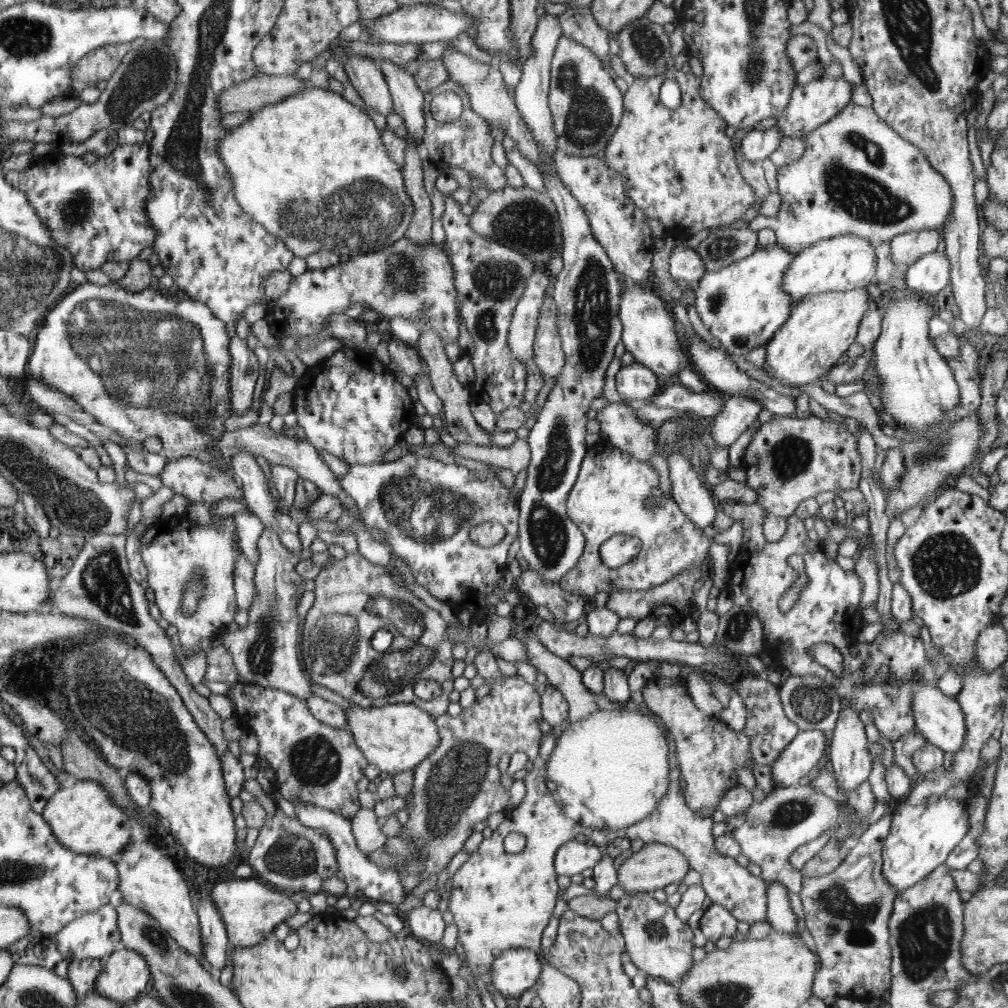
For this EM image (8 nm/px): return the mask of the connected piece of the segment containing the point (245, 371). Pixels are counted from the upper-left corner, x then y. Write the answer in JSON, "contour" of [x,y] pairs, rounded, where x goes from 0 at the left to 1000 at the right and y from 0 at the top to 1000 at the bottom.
{"contour":[[[236,331],[229,335],[228,337],[228,351],[229,351],[229,374],[228,374],[228,403],[232,405],[233,412],[240,412],[244,408],[246,409],[249,406],[251,400],[252,393],[252,382],[254,381],[254,377],[256,377],[256,368],[257,368],[257,359],[254,353],[253,348],[248,347],[246,345],[245,337],[240,337]]]}

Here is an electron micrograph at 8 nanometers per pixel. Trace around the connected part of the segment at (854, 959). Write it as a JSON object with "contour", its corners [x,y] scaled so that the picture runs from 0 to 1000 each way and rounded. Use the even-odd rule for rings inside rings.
{"contour":[[[882,805],[871,815],[859,819],[827,865],[813,871],[796,872],[794,891],[798,915],[814,950],[813,962],[807,972],[808,989],[875,989],[877,982],[884,977],[882,911],[885,909],[889,883],[875,867],[874,847],[885,819],[885,810]]]}

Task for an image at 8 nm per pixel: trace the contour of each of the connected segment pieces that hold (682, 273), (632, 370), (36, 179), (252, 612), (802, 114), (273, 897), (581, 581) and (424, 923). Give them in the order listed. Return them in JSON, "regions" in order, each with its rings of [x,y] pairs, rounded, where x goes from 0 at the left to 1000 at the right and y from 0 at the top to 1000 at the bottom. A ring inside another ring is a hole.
{"regions":[[[[678,243],[669,245],[664,256],[664,270],[668,278],[683,279],[683,281],[690,281],[698,275],[700,266],[696,256],[690,252],[690,248]]],[[[629,358],[622,363],[617,362],[610,373],[610,380],[613,390],[617,397],[635,397],[643,396],[652,392],[651,387],[653,387],[653,375],[650,369],[647,369],[644,365],[641,365],[638,361]]],[[[144,141],[132,144],[115,143],[111,152],[97,155],[92,163],[86,163],[81,156],[57,150],[50,156],[31,163],[25,169],[9,170],[5,177],[18,188],[24,189],[55,240],[66,247],[77,268],[86,270],[101,266],[105,260],[131,258],[136,256],[143,246],[152,244],[157,231],[149,222],[144,209],[150,189],[149,152],[149,144]]],[[[263,524],[254,539],[256,546],[256,558],[253,561],[253,582],[254,591],[250,598],[249,604],[246,605],[246,620],[242,624],[237,624],[231,628],[224,628],[221,633],[221,640],[230,648],[232,659],[236,669],[252,677],[249,679],[258,680],[259,682],[269,683],[272,685],[281,685],[285,688],[295,690],[297,693],[304,695],[310,688],[308,680],[310,677],[301,665],[300,654],[296,648],[296,633],[298,633],[298,614],[294,607],[294,600],[302,585],[302,574],[294,568],[293,562],[308,552],[306,546],[302,546],[300,551],[292,551],[282,540],[280,540],[276,530],[269,524]]],[[[837,76],[829,78],[812,77],[800,83],[790,83],[786,88],[785,98],[777,109],[777,114],[772,117],[770,124],[775,129],[777,136],[796,136],[804,130],[811,128],[814,123],[821,121],[826,115],[835,111],[838,105],[845,101],[846,83]]],[[[254,869],[248,872],[234,872],[228,875],[216,875],[206,888],[218,904],[228,937],[235,938],[252,938],[258,937],[272,925],[280,915],[294,915],[296,904],[292,891],[285,884],[270,881]]],[[[589,440],[588,442],[584,442],[584,446],[581,450],[580,456],[576,458],[576,466],[573,472],[573,482],[569,483],[569,490],[565,491],[565,514],[569,514],[569,518],[573,518],[573,524],[575,526],[581,526],[581,534],[580,534],[580,544],[581,544],[581,554],[577,554],[577,558],[573,558],[573,562],[569,562],[564,568],[562,568],[560,572],[555,575],[555,580],[558,585],[565,586],[567,589],[578,589],[581,592],[589,592],[593,587],[601,587],[606,588],[607,586],[616,586],[616,585],[641,585],[646,584],[647,582],[655,581],[660,577],[663,577],[666,572],[671,572],[672,569],[675,569],[679,564],[683,563],[686,561],[695,562],[695,560],[701,559],[702,556],[702,544],[705,542],[706,538],[698,531],[696,525],[691,523],[679,509],[676,503],[673,502],[673,499],[669,494],[661,493],[657,486],[655,485],[655,476],[654,468],[643,459],[637,458],[632,454],[626,452],[622,448],[615,446],[605,440]],[[646,492],[650,492],[650,496],[652,499],[648,502],[641,502],[641,495]],[[617,529],[622,531],[627,531],[636,536],[636,549],[629,553],[627,557],[622,558],[620,561],[616,563],[604,563],[601,562],[599,556],[596,554],[595,545],[598,540],[600,540],[604,535],[610,530]]],[[[422,898],[408,901],[404,906],[408,929],[421,936],[436,937],[442,918],[438,910],[439,902],[440,900],[429,902]]]]}

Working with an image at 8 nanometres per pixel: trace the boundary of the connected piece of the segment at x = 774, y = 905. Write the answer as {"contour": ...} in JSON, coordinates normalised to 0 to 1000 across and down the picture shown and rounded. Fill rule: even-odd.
{"contour":[[[774,874],[760,876],[761,914],[769,925],[794,928],[790,922],[790,908],[784,900],[783,885]]]}

